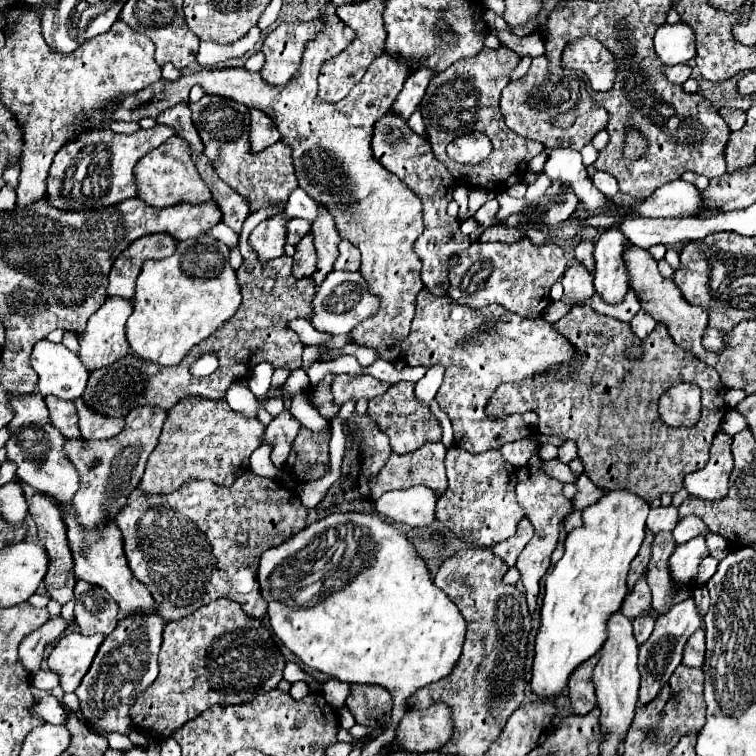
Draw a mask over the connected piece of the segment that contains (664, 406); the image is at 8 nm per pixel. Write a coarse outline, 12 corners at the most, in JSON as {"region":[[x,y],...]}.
{"region":[[678,384],[660,396],[660,420],[694,426],[700,390]]}

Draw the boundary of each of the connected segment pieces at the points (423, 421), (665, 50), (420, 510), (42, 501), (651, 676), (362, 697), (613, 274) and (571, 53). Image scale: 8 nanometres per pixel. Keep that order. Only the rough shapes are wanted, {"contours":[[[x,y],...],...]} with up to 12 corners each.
{"contours":[[[414,382],[372,398],[368,414],[392,452],[442,440],[440,422]],[[684,22],[662,24],[654,48],[662,64],[696,56],[696,34]],[[426,486],[386,492],[380,516],[408,526],[436,522],[436,496]],[[22,484],[50,556],[48,596],[74,598],[74,560],[52,498]],[[692,598],[662,614],[640,646],[640,706],[682,662],[702,616]],[[350,684],[344,706],[356,724],[380,728],[390,724],[392,698],[388,690]],[[622,230],[596,242],[594,286],[606,302],[628,292]],[[590,36],[570,42],[562,68],[588,76],[594,92],[614,82],[614,58]]]}

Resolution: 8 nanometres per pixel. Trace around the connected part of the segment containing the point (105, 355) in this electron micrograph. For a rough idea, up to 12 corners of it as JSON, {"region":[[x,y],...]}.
{"region":[[106,298],[78,334],[90,372],[130,352],[132,300]]}

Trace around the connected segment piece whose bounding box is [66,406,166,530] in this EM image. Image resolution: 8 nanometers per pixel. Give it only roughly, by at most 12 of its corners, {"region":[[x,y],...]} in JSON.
{"region":[[138,406],[110,440],[68,440],[80,524],[114,520],[166,410]]}

